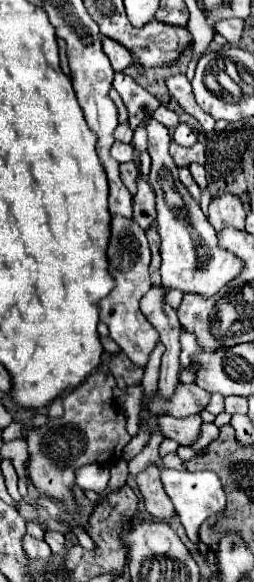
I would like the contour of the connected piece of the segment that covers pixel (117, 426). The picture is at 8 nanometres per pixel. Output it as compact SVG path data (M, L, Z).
M102 370L94 372L84 384L74 388L72 394L66 394L62 418L50 418L50 422L46 426L34 428L34 430L28 432L28 454L30 454L30 480L32 480L32 484L40 492L62 500L68 510L76 508L72 492L70 492L70 486L74 484L76 468L80 468L84 464L94 464L94 462L96 464L116 462L118 458L122 458L122 450L132 438L126 430L126 418L124 418L122 410L114 404L114 394L112 394L114 386L116 386L116 378L112 376L112 372L102 372Z

